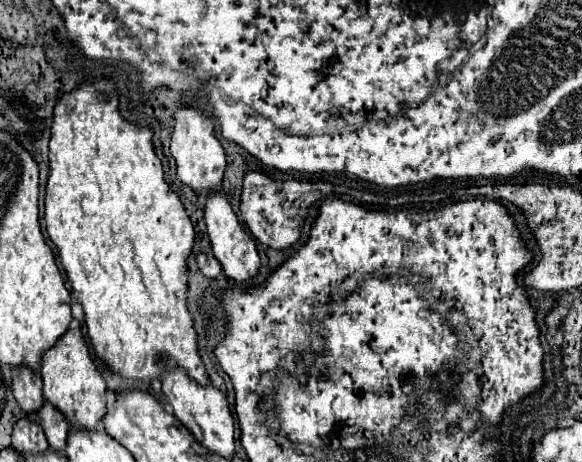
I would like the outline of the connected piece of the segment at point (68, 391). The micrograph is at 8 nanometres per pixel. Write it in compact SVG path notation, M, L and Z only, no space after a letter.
M68 328L58 342L42 354L40 374L44 380L44 398L54 404L64 416L72 416L80 428L96 430L98 422L106 414L106 382L98 366L94 364L88 344L80 332L80 328Z

